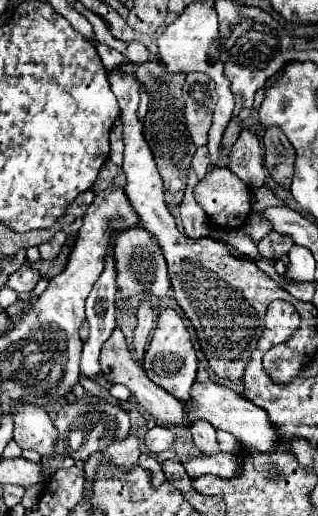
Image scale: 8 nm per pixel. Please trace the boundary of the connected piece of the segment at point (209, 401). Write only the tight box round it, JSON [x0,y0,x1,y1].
[183,378,279,452]

